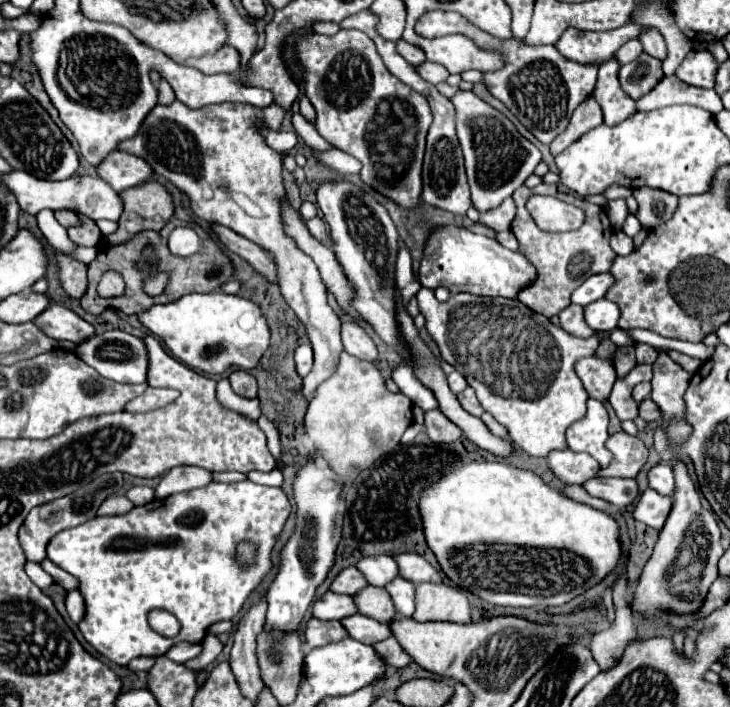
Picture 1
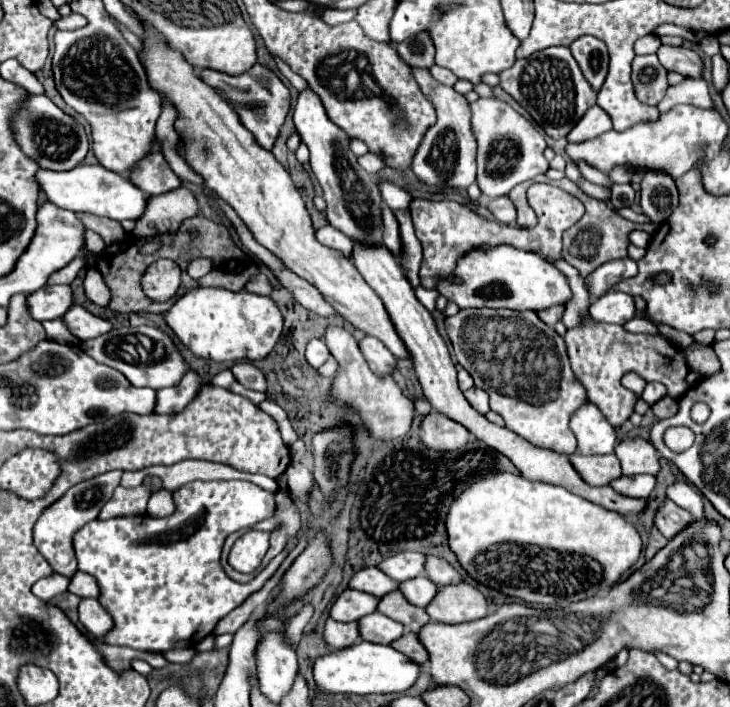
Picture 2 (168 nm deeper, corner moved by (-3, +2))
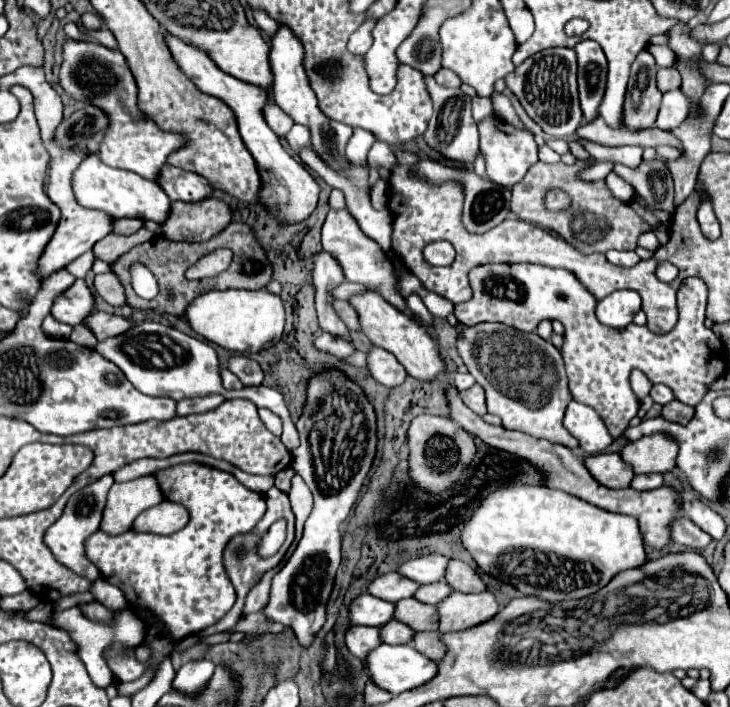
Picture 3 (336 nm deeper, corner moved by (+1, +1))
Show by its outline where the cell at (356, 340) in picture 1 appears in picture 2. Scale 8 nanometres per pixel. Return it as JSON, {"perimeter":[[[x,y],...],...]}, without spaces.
{"perimeter":[[[364,337],[360,341],[360,347],[362,347],[362,353],[370,365],[370,369],[384,377],[384,375],[392,375],[392,371],[396,369],[396,357],[374,337]]]}

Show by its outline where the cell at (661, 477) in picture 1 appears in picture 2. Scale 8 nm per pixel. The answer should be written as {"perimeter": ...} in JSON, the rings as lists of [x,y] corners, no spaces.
{"perimeter":[[[676,481],[674,485],[668,487],[668,497],[680,505],[682,509],[686,509],[688,513],[692,513],[694,519],[702,521],[706,519],[704,515],[704,503],[702,503],[702,497],[694,491],[692,485],[688,485],[686,481]]]}

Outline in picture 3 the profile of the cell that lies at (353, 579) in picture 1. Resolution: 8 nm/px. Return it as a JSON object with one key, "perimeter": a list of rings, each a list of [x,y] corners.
{"perimeter":[[[388,572],[382,576],[376,576],[370,584],[368,584],[368,592],[376,598],[382,598],[386,602],[398,602],[402,598],[410,598],[416,592],[418,584],[396,574],[396,572]]]}

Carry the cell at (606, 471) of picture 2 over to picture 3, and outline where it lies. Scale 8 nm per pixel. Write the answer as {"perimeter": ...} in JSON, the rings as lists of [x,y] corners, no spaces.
{"perimeter":[[[596,454],[584,458],[588,472],[606,488],[628,488],[634,472],[630,464],[624,464],[620,454]]]}

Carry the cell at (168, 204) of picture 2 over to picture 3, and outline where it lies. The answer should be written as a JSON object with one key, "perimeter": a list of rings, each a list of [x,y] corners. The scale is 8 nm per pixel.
{"perimeter":[[[202,200],[202,204],[174,202],[170,220],[162,222],[162,236],[168,240],[204,242],[218,234],[230,222],[230,208],[218,200]]]}

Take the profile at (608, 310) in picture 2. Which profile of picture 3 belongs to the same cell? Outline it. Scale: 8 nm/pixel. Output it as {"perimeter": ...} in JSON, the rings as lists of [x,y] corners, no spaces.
{"perimeter":[[[618,290],[596,304],[596,316],[604,326],[624,328],[640,310],[640,296],[634,290]]]}

